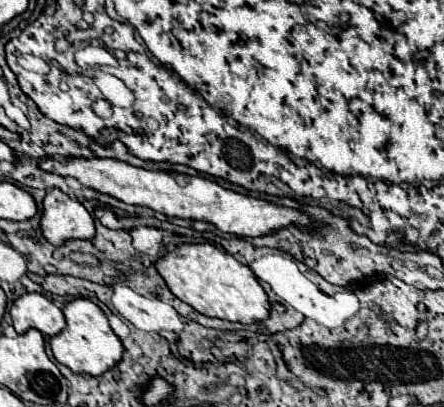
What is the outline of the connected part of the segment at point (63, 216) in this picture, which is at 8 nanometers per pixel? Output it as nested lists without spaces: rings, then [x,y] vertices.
[[[50,189],[42,205],[40,229],[52,245],[64,245],[70,239],[94,237],[94,219],[80,201],[70,199],[60,189]]]

